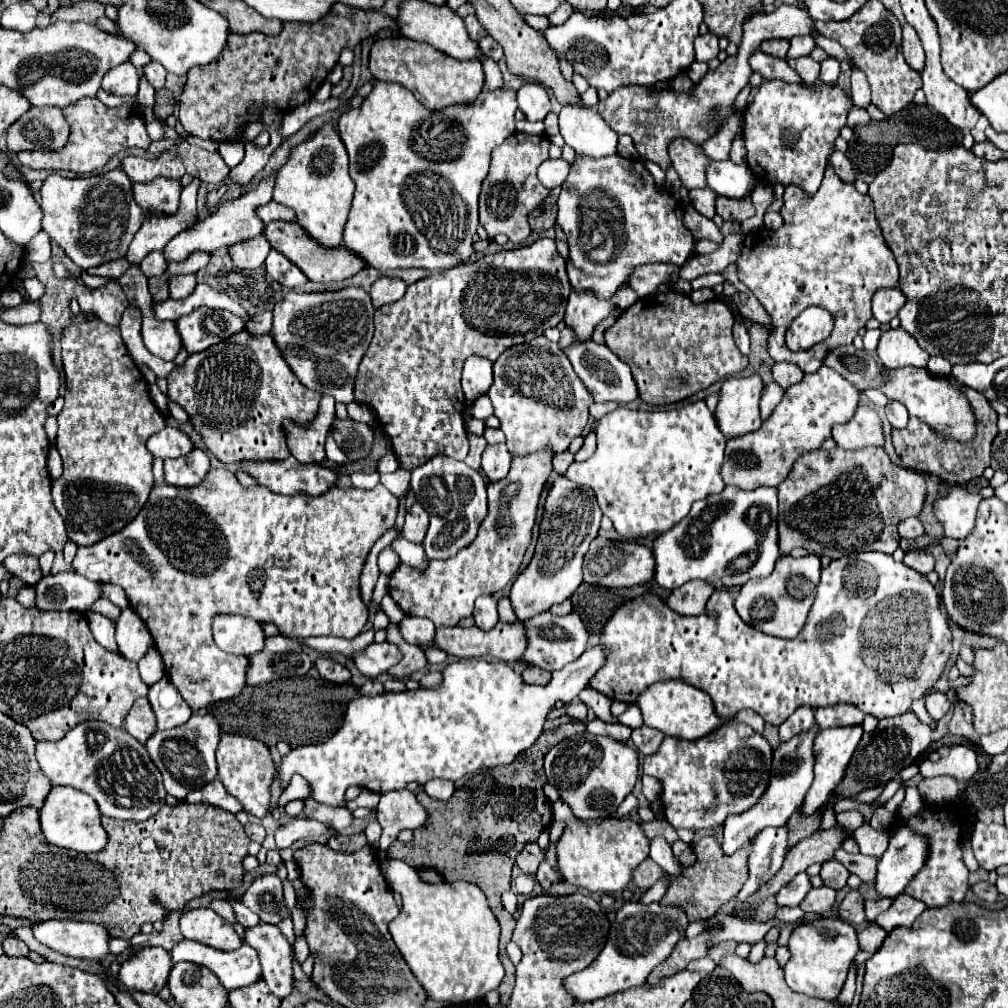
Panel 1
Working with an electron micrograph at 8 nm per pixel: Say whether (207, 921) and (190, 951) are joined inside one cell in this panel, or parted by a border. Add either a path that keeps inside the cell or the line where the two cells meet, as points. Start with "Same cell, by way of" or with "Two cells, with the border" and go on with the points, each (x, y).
Two cells, with the border (183, 939), (193, 940), (194, 942), (199, 942), (200, 944), (211, 946), (216, 950), (223, 950), (226, 952), (237, 950), (243, 944)

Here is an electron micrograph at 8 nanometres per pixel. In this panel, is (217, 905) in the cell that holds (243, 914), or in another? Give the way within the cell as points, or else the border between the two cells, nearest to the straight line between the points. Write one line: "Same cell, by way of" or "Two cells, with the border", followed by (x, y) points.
Two cells, with the border (229, 899), (229, 903), (231, 904), (231, 907), (233, 907), (234, 909), (237, 922)

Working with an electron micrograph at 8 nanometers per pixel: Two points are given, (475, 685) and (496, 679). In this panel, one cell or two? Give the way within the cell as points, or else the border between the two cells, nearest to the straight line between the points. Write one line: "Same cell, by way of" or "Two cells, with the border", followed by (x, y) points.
Same cell, by way of (476, 687), (479, 697)

